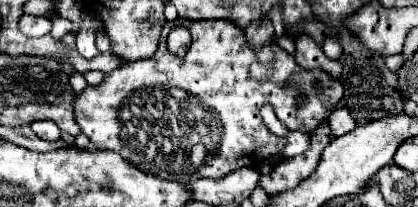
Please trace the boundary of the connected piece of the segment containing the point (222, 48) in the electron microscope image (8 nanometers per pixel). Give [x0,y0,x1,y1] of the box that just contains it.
[74,19,344,185]

